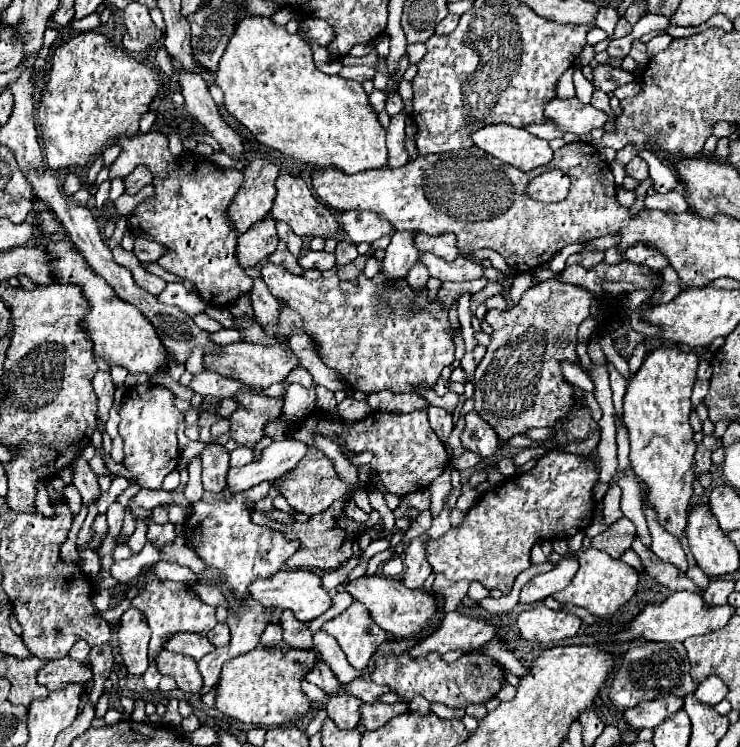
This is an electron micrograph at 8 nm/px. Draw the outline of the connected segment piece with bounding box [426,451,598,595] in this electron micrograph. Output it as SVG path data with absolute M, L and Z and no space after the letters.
M562 451L546 453L532 471L482 495L460 527L450 529L436 541L428 541L426 553L434 573L442 573L448 581L478 581L488 591L500 589L508 595L514 579L530 567L530 549L536 541L566 539L592 523L592 487L596 481L594 457Z

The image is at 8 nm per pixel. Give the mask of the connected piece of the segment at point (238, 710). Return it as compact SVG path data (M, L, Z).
M252 649L224 665L220 681L216 685L214 707L240 723L254 723L276 727L290 721L300 719L308 713L310 701L300 689L300 681L306 679L306 671L320 661L316 651L300 651L292 649L290 653L282 653L282 649Z

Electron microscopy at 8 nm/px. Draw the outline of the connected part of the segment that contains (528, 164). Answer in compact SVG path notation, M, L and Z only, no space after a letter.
M488 125L472 135L474 145L482 151L498 157L500 161L520 169L532 171L540 165L548 165L552 161L554 151L548 141L542 141L530 135L526 129L518 129L512 125Z

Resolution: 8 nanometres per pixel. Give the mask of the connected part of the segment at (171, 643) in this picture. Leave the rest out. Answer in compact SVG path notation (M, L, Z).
M172 633L164 649L172 653L182 653L192 657L194 661L200 661L204 655L212 651L212 643L208 641L206 635L200 635L200 633Z

